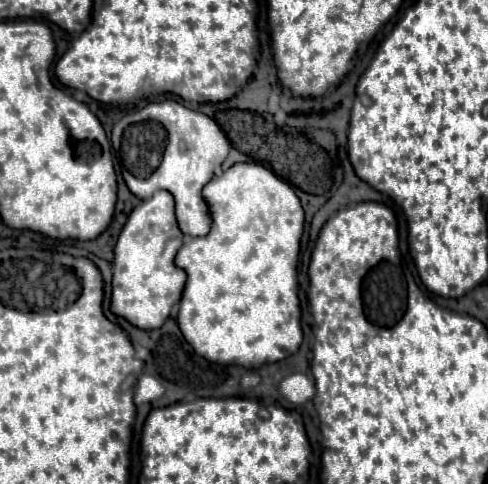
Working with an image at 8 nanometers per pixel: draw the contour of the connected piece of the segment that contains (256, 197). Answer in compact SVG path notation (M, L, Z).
M237 162L203 188L203 198L209 202L213 216L211 232L203 237L184 236L175 258L177 266L187 272L187 284L177 316L183 336L197 354L217 364L257 368L295 354L303 340L295 274L305 212L293 186L281 180L265 164Z

